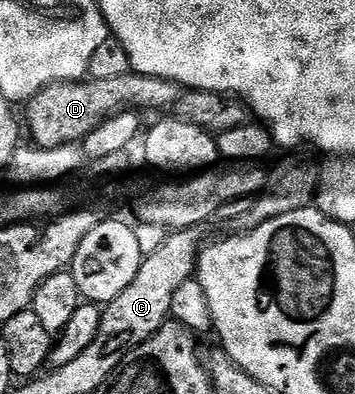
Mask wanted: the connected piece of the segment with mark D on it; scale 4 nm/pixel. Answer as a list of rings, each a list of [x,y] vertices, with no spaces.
[[[133,71],[116,75],[116,79],[60,81],[44,87],[25,102],[24,129],[30,132],[29,140],[40,147],[72,145],[81,142],[101,121],[119,111],[173,110],[183,92],[182,86],[174,81]]]

